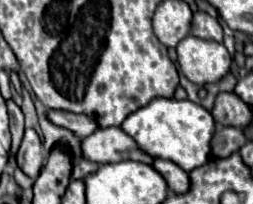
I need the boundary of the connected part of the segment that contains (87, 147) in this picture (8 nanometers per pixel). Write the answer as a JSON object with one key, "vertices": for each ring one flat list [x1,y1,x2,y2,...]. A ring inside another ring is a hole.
{"vertices":[[120,127,96,129,92,135,82,139,82,155,94,163,118,163,124,159,152,163,154,159,138,149,132,137,128,137]]}

